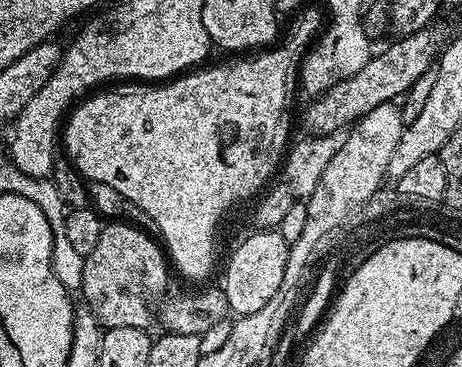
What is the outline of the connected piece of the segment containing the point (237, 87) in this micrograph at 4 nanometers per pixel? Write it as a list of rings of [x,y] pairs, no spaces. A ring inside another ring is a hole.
[[[308,16],[308,20],[304,20],[304,24],[295,24],[296,32],[291,32],[292,40],[284,36],[280,44],[281,48],[272,46],[267,50],[245,55],[243,58],[232,58],[229,64],[216,64],[213,68],[204,66],[199,70],[181,74],[167,82],[145,87],[148,88],[145,92],[104,92],[108,90],[100,90],[81,99],[67,113],[66,123],[62,128],[62,148],[63,151],[64,148],[68,151],[73,166],[85,176],[85,181],[106,182],[106,186],[114,186],[114,190],[119,190],[123,196],[130,198],[130,202],[134,202],[134,206],[141,208],[147,214],[149,221],[153,225],[156,223],[156,228],[160,231],[161,236],[159,239],[170,257],[171,267],[175,271],[177,268],[188,280],[204,280],[211,274],[212,267],[216,264],[216,231],[219,230],[224,215],[239,200],[255,197],[269,183],[268,179],[271,178],[276,163],[278,165],[281,163],[282,157],[289,147],[290,138],[284,134],[284,76],[288,76],[288,68],[292,68],[292,60],[296,60],[296,52],[305,55],[305,51],[300,49],[300,44],[304,44],[304,36],[308,36],[308,32],[312,32],[312,24],[316,24],[316,20],[312,20],[312,16]],[[220,132],[232,132],[232,136],[236,136],[236,132],[244,132],[244,136],[252,136],[252,140],[248,140],[248,144],[232,144],[232,148],[248,148],[248,156],[228,156],[228,160],[224,160],[224,156],[220,156]],[[232,160],[240,160],[240,168],[244,168],[244,172],[232,172]]]

